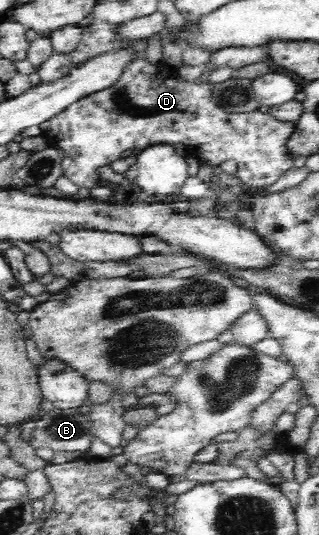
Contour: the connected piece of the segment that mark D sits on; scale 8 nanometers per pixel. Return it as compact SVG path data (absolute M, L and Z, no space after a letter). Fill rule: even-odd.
M94 19L87 26L82 27L82 35L80 43L76 46L76 50L68 55L57 55L52 53L50 59L46 59L40 67L41 81L48 83L53 79L63 76L70 68L76 67L84 60L92 59L92 56L100 55L100 52L110 51L114 48L130 47L138 50L138 59L124 71L124 75L120 77L120 81L100 93L94 93L86 99L80 99L78 103L70 105L66 111L62 111L60 115L56 115L50 119L50 126L47 136L51 140L51 145L58 148L62 152L61 175L66 175L74 185L89 189L94 192L99 187L111 189L112 193L120 191L119 185L112 181L105 181L100 177L100 169L102 167L110 167L114 161L122 159L122 153L131 149L142 150L152 144L176 145L182 143L193 153L193 155L201 161L206 161L212 165L220 165L224 161L234 161L236 163L236 177L242 183L254 187L264 187L273 184L280 179L288 169L293 167L294 159L287 157L287 149L285 149L285 141L293 132L294 123L284 123L277 119L272 119L271 115L259 110L250 111L250 113L228 113L224 109L218 107L211 97L209 90L212 83L195 83L182 81L175 70L167 67L161 62L151 63L146 58L146 49L148 39L142 41L132 41L132 43L122 43L115 35L116 25L102 22Z

